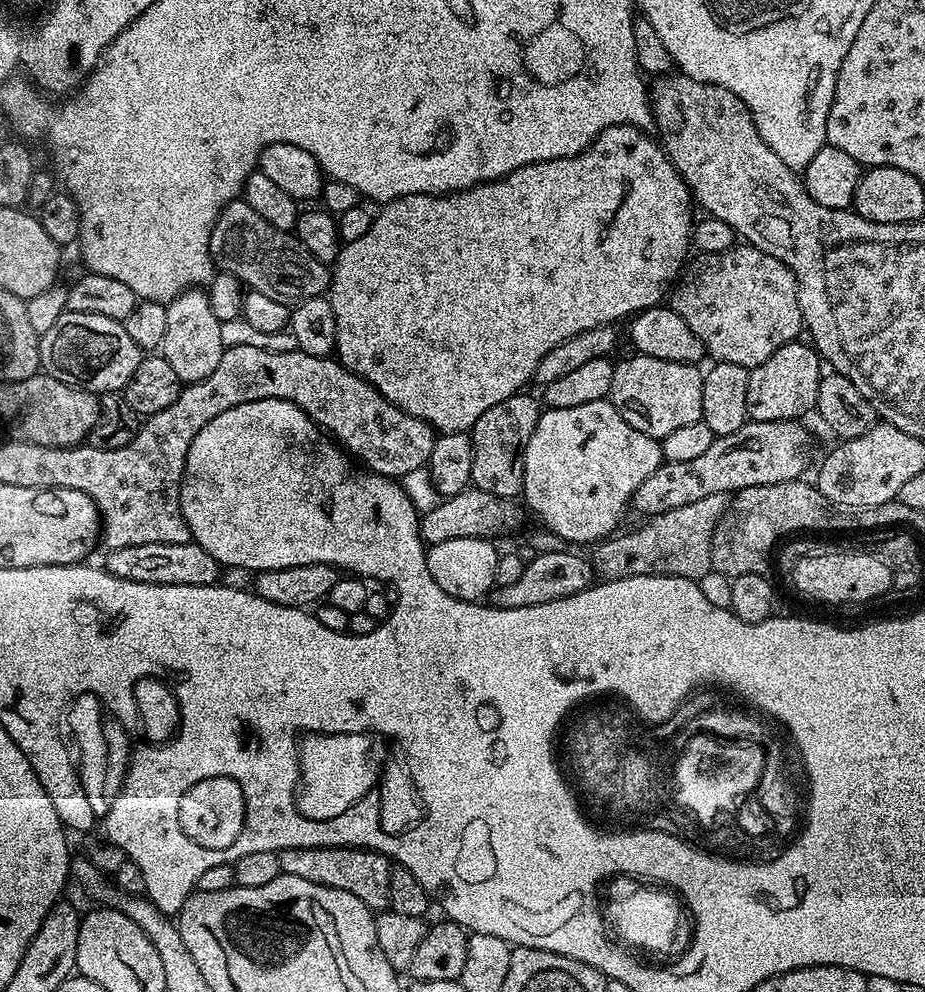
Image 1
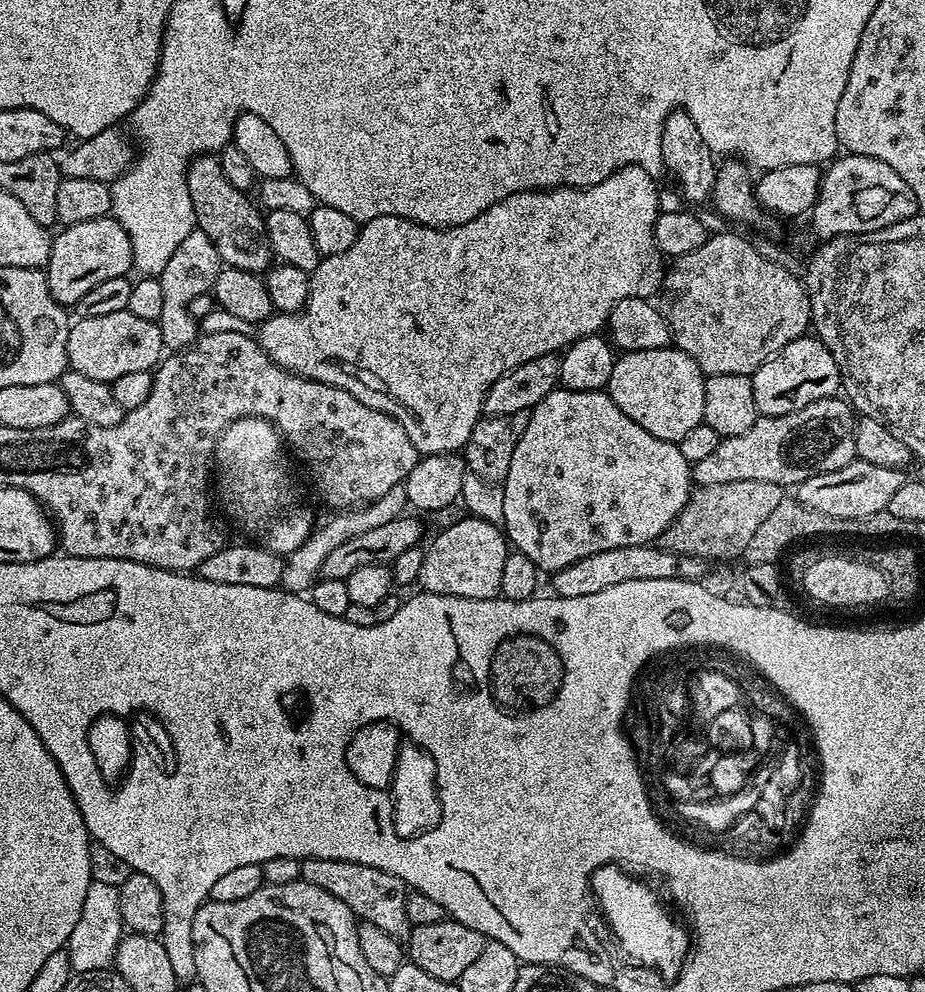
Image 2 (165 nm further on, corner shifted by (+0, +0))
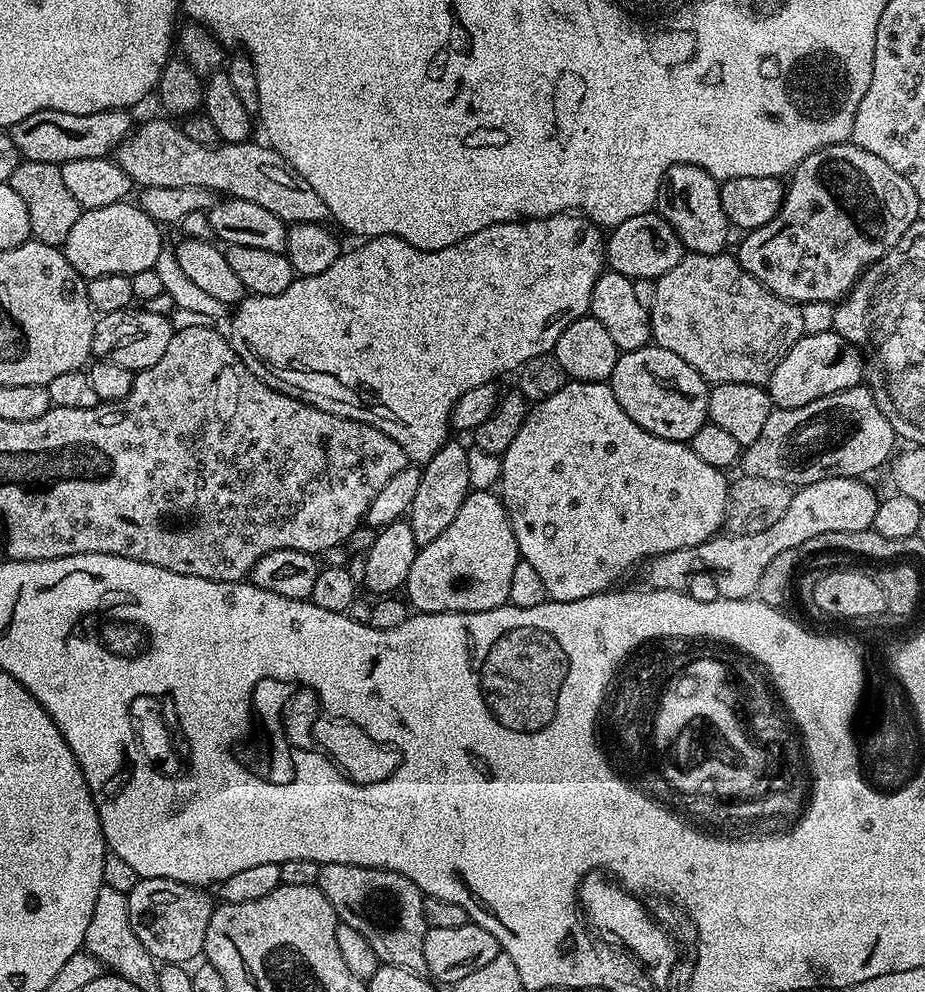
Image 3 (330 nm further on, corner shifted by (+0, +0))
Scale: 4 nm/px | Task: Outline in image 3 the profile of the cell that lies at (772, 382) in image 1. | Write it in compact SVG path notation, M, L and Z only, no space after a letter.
M834 330L827 331L809 331L801 336L798 342L794 342L794 346L790 346L782 362L774 366L774 374L768 379L766 387L775 407L806 406L818 398L826 398L835 392L857 387L863 381L860 379L864 372L866 376L866 360L861 349L856 349L857 345L853 341L840 336Z

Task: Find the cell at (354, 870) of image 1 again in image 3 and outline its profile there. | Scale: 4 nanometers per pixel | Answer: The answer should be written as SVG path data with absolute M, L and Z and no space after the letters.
M334 862L320 866L315 885L322 890L326 902L330 902L330 906L336 911L337 921L346 926L354 926L358 934L366 937L381 964L402 966L411 972L423 973L425 971L426 954L422 954L422 946L426 946L426 934L429 930L424 913L425 895L418 886L414 886L414 882L410 882L410 878L385 868L367 868Z

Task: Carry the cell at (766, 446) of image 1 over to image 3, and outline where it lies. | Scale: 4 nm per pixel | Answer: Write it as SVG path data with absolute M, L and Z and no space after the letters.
M857 386L806 406L773 407L762 434L758 434L758 442L743 449L742 468L747 475L789 486L822 482L822 478L864 478L869 475L867 472L889 463L897 444L896 431L876 405L871 387Z

